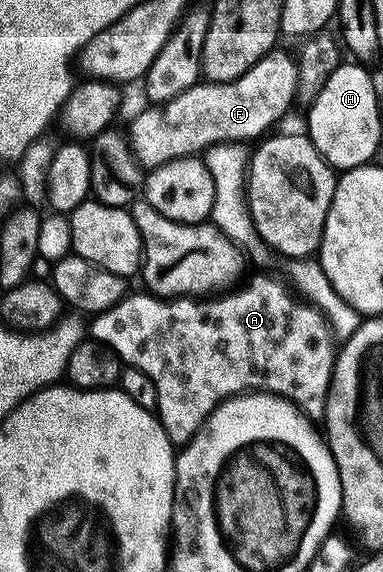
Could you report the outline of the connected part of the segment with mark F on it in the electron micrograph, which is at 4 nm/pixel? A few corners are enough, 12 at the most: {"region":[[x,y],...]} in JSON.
{"region":[[269,51],[234,81],[201,81],[126,131],[151,169],[259,140],[300,67]]}

